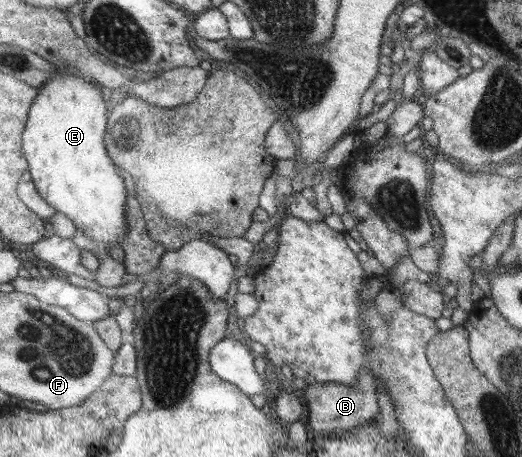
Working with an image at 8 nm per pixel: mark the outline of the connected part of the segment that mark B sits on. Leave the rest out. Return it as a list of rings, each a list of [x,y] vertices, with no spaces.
[[[368,368],[361,369],[357,374],[356,385],[345,386],[330,383],[308,384],[302,391],[307,403],[307,426],[317,439],[322,436],[348,432],[361,425],[368,425],[371,421],[377,421],[379,408],[375,396],[374,376]]]

